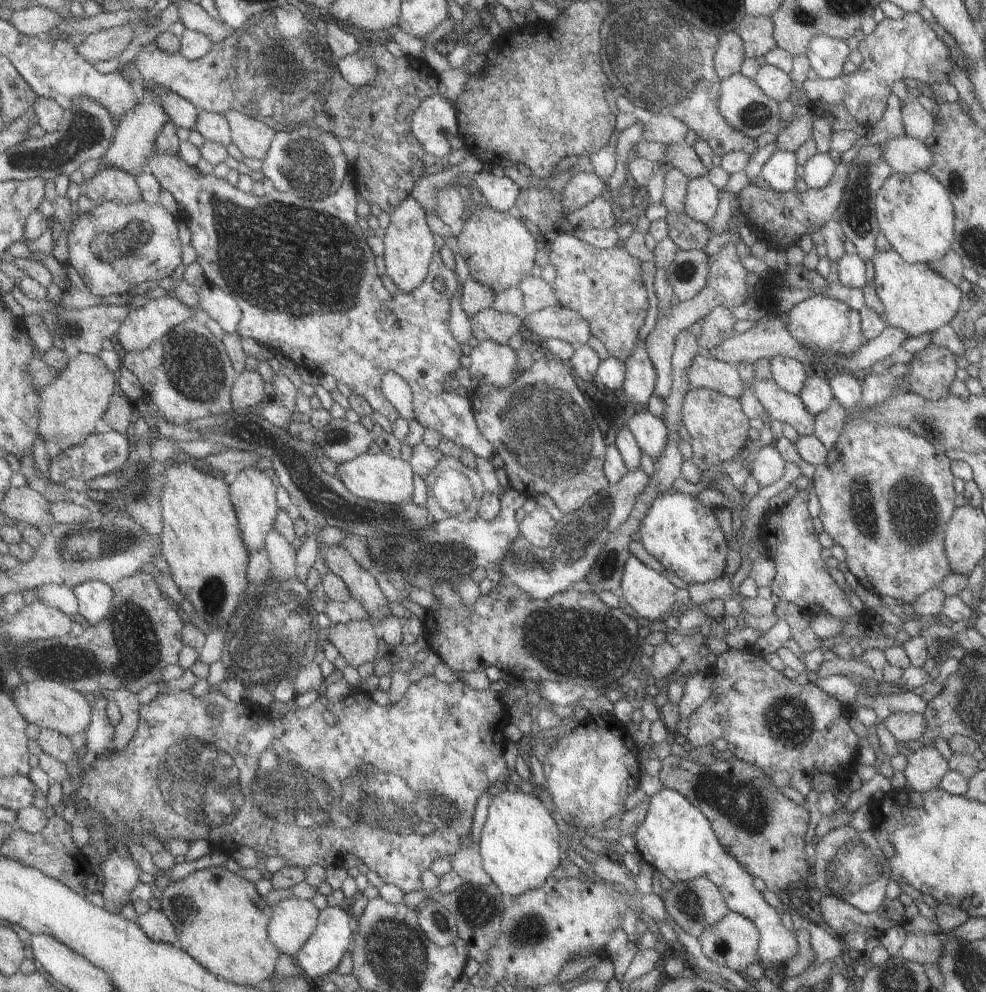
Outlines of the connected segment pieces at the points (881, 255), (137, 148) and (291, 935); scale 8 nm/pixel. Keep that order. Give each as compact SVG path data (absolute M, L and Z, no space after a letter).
M892 248L884 250L884 252L876 251L870 259L875 270L873 285L883 304L884 319L891 327L904 331L907 337L920 336L924 332L934 333L941 326L949 325L949 322L961 309L962 293L960 287L934 272L928 264L906 262Z
M146 90L144 99L139 105L129 112L121 120L118 128L118 135L114 139L112 146L108 149L106 156L100 160L100 170L110 167L118 167L136 176L141 175L148 169L147 161L157 150L157 140L162 129L170 122L169 114L164 108L163 102L156 97L152 99L150 90Z
M290 897L274 907L269 933L274 944L296 958L321 926L321 909L310 899Z

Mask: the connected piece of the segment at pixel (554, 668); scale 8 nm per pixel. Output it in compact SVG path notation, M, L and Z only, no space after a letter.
M440 581L439 583L434 583L432 592L437 596L437 604L441 607L436 607L435 610L430 610L434 622L426 624L426 632L428 632L427 639L431 643L432 648L443 658L445 664L450 666L454 672L461 674L463 671L472 670L483 670L486 668L499 668L504 674L508 675L510 678L515 678L518 680L531 679L533 681L539 681L548 679L550 681L560 681L563 683L576 683L578 685L596 687L600 692L616 687L617 680L630 669L637 669L638 658L641 656L642 648L642 635L640 634L640 629L638 628L638 623L636 622L635 615L628 609L617 609L610 608L606 606L599 598L596 592L579 592L573 588L568 588L565 591L557 592L547 599L535 599L531 597L526 591L523 591L520 587L516 585L502 585L494 584L490 592L486 595L480 595L474 604L466 604L463 601L463 596L461 595L461 590L459 586L453 581Z

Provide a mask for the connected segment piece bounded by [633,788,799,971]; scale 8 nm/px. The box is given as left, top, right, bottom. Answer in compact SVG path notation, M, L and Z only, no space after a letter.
M663 788L648 800L646 816L633 834L643 862L660 870L673 883L698 877L711 880L720 889L728 908L749 918L758 927L758 964L778 964L782 971L796 956L799 948L795 933L782 923L781 910L766 902L752 883L754 877L719 843L710 821L685 796Z

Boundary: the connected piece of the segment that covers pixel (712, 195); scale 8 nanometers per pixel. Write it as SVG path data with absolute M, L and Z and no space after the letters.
M708 175L689 179L685 196L685 213L695 221L707 224L716 214L719 192Z

